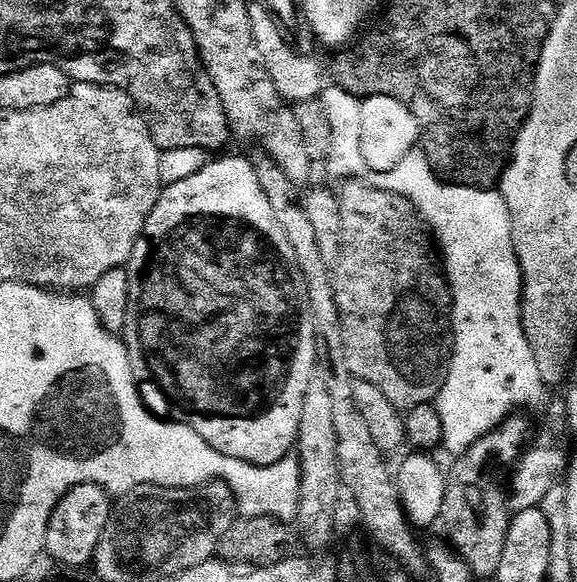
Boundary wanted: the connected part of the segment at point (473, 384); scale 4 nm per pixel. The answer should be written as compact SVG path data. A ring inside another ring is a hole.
M420 149L398 161L392 171L379 172L378 179L384 190L404 195L414 204L442 252L442 266L448 276L448 286L452 288L452 360L435 405L442 417L443 446L455 453L463 453L509 415L524 409L520 407L528 407L541 398L540 403L546 395L534 349L524 335L520 308L524 282L514 253L508 206L499 190L462 187L441 179Z

